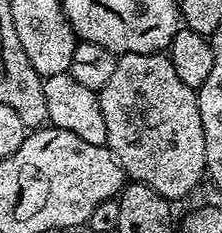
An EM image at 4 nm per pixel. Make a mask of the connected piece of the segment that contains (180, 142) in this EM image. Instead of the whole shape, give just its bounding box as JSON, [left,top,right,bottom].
[98,53,206,203]

